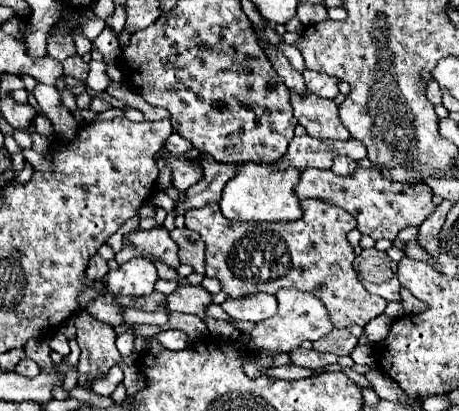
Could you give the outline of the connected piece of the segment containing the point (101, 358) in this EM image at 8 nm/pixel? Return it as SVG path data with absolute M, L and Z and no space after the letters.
M81 310L81 314L75 316L75 328L77 328L77 342L81 348L79 358L79 384L87 384L87 374L93 374L93 380L103 376L113 364L124 362L128 366L138 363L137 355L123 357L115 348L115 330L109 322L101 322L93 318L87 310Z

